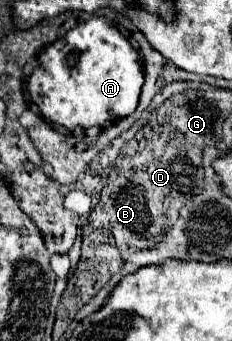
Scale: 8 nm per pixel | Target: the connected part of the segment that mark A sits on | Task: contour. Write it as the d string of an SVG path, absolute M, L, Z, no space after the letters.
M91 17L89 21L71 29L65 37L51 43L39 55L39 67L29 77L27 89L31 93L31 101L39 107L43 119L53 125L61 125L73 131L77 125L81 127L111 127L119 119L131 115L139 105L139 95L143 87L143 69L139 63L139 51L129 43L115 25L111 25L105 17Z

